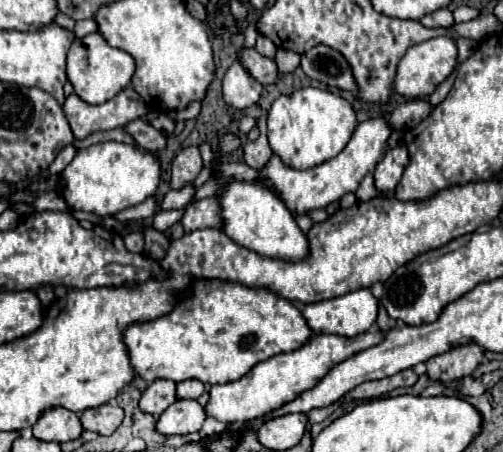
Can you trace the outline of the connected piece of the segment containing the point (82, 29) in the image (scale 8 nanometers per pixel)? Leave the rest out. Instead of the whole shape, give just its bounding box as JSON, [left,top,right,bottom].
[74,18,98,38]

